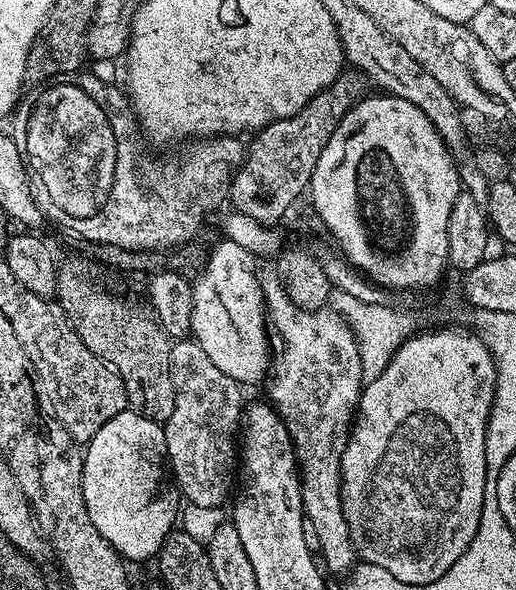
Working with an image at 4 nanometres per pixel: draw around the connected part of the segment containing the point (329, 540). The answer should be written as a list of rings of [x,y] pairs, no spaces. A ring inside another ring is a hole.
[[[270,277],[270,280],[262,283],[262,297],[265,318],[273,334],[275,331],[279,341],[282,342],[282,352],[279,355],[277,352],[272,363],[272,374],[268,379],[268,384],[270,383],[268,402],[284,421],[294,446],[294,455],[298,458],[298,474],[302,480],[302,509],[304,518],[312,521],[317,530],[321,562],[324,567],[324,562],[326,562],[327,572],[330,570],[346,573],[355,566],[356,552],[352,545],[352,537],[348,533],[348,521],[344,521],[342,512],[340,461],[346,448],[346,438],[350,436],[350,429],[364,386],[358,346],[352,329],[344,321],[344,317],[340,317],[333,309],[305,311],[292,305],[286,290],[279,284],[277,278]]]

